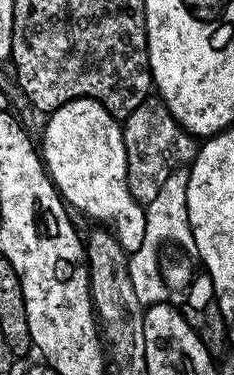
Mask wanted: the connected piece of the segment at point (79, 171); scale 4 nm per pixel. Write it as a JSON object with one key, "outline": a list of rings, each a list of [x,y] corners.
{"outline":[[[78,98],[77,100],[71,100],[61,106],[61,108],[55,108],[53,112],[47,117],[48,120],[44,124],[44,141],[39,141],[38,151],[44,161],[44,166],[48,170],[48,176],[52,179],[53,184],[56,185],[57,192],[66,201],[69,209],[81,212],[84,216],[89,216],[92,220],[97,220],[95,223],[100,226],[107,226],[112,235],[116,237],[116,240],[120,243],[120,247],[125,250],[135,250],[138,246],[142,246],[142,238],[146,238],[146,208],[145,205],[140,204],[130,194],[130,186],[128,185],[128,179],[126,178],[126,146],[124,145],[124,130],[121,121],[117,117],[111,116],[110,113],[104,107],[98,103],[97,100],[91,100],[90,98]]]}

